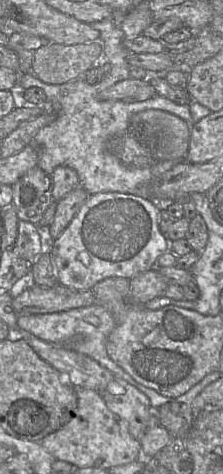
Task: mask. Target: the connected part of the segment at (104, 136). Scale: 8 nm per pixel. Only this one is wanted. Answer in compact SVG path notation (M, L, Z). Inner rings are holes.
M112 18L92 22L90 26L100 32L99 42L103 47L104 55L111 64L110 71L100 81L87 83L81 78L76 78L63 84L48 84L41 81L32 72L19 74L19 86L23 89L41 88L52 105L53 113L56 113L56 119L41 128L31 144L38 151L37 166L49 175L58 166L68 166L76 170L81 188L89 194L99 192L135 194L155 177L172 168L176 162L155 161L146 167L128 166L108 151L107 142L116 135L126 133L132 116L146 110L157 109L169 112L183 119L190 127L193 124L192 115L188 105L176 104L160 95L131 103L120 100L99 100L99 93L131 77L130 58L132 54L124 45L124 32Z

